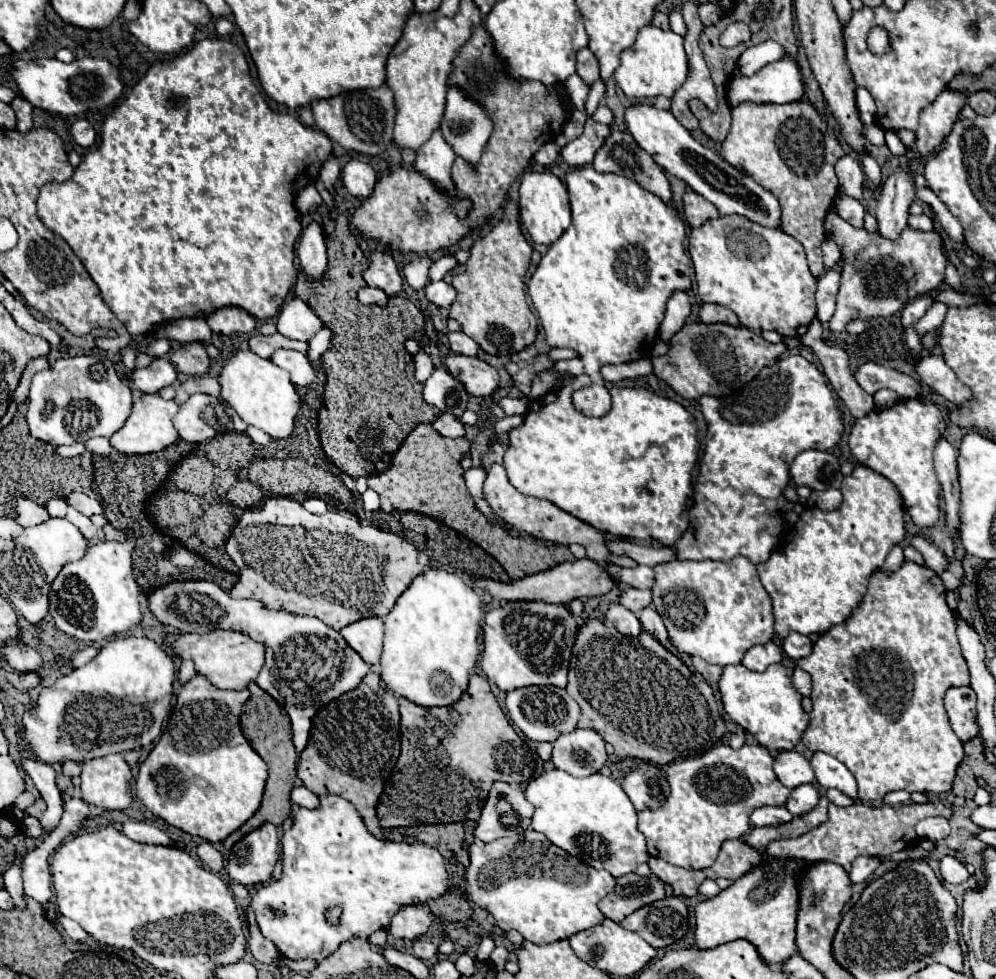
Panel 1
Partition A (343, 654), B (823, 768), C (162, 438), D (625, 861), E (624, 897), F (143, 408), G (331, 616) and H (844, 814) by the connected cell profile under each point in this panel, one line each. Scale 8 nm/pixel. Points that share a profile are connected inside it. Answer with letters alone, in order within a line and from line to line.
A
B
C F
D
E
G
H

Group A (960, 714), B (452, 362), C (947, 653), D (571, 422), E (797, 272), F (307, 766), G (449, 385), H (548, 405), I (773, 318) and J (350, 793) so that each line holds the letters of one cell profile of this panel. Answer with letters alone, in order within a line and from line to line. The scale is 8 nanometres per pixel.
A
B
C
D H
E I
F J
G

